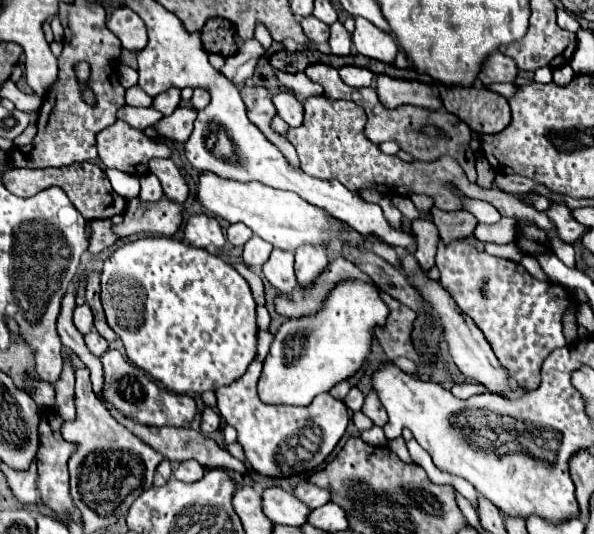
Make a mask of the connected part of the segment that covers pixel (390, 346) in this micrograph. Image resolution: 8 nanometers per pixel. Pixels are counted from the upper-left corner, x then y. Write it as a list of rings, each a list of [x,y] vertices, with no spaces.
[[[380,290],[380,298],[386,302],[390,314],[388,314],[384,326],[376,326],[374,334],[380,340],[380,346],[384,348],[386,356],[390,360],[404,356],[414,362],[416,362],[416,358],[420,358],[420,362],[422,362],[422,354],[416,352],[416,348],[412,346],[412,338],[410,338],[416,312],[406,308],[404,304],[400,304],[398,300],[394,300],[392,296],[388,296],[382,290]]]

